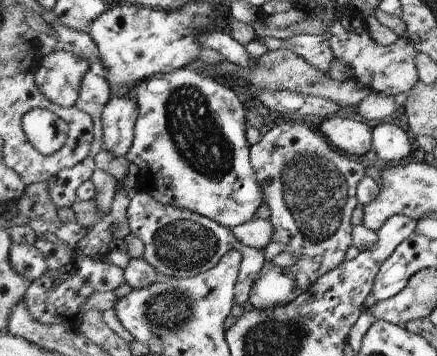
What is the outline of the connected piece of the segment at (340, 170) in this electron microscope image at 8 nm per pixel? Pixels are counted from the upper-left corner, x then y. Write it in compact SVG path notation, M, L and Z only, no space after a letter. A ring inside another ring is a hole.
M292 117L284 118L280 125L260 137L257 145L251 147L251 161L258 172L258 181L263 186L263 193L266 193L267 205L271 211L268 220L274 233L271 235L271 243L263 249L265 263L259 271L259 277L253 281L248 300L255 309L267 311L277 305L287 305L295 301L319 277L343 263L345 251L351 245L351 213L357 205L357 186L366 176L366 167L360 164L359 160L355 161L349 155L331 147L326 137L318 130L312 130L307 123L296 123ZM283 253L291 255L295 263L286 267L277 265L275 257Z

